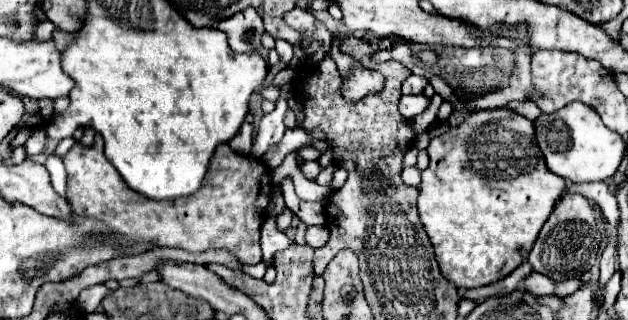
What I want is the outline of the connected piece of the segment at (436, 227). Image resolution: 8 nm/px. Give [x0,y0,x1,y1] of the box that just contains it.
[418,110,566,288]

